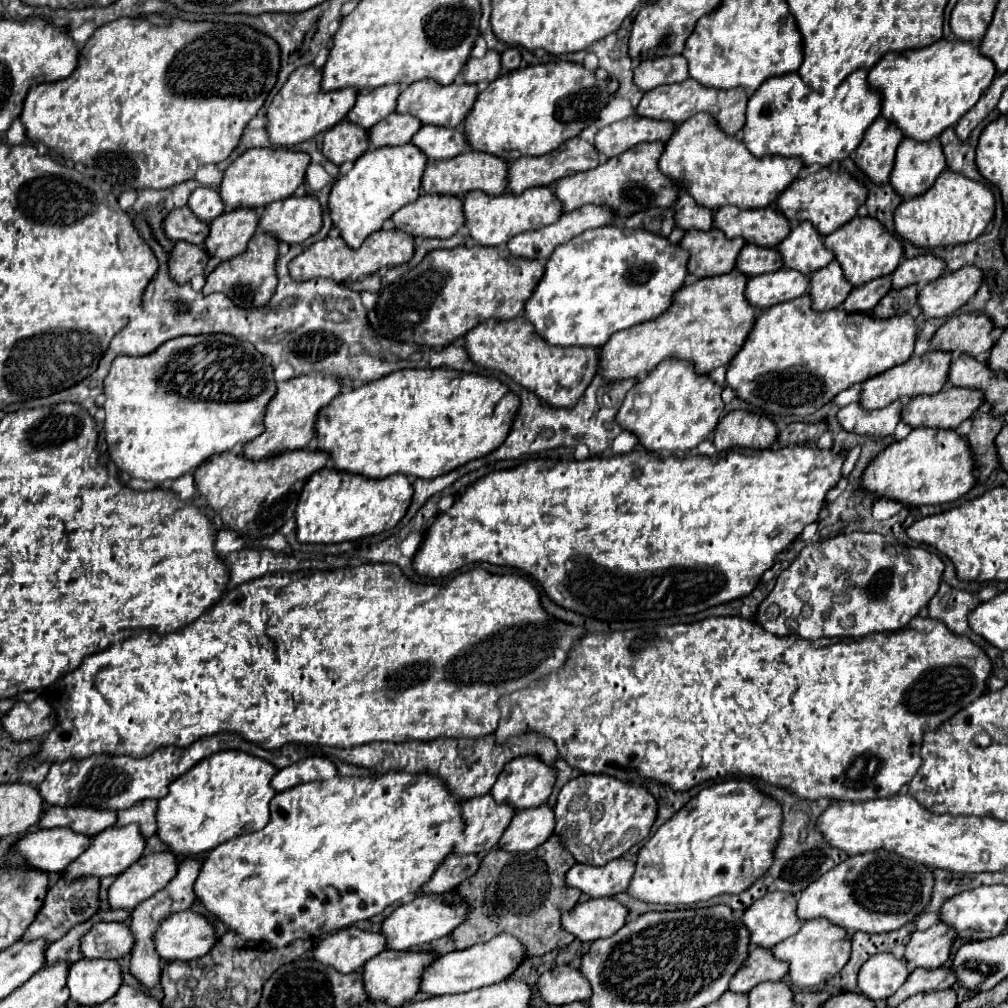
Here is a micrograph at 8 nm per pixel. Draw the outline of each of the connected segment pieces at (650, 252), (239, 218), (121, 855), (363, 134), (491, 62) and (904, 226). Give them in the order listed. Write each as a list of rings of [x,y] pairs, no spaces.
[[[602,226],[586,230],[570,242],[558,246],[546,272],[526,304],[524,316],[534,324],[536,332],[554,346],[604,346],[614,332],[658,318],[674,302],[674,292],[684,286],[688,276],[688,252],[672,244],[664,236],[650,230],[630,230],[618,226]]]
[[[236,208],[218,216],[210,224],[210,234],[204,242],[210,256],[220,260],[230,260],[236,254],[242,254],[248,246],[248,240],[258,228],[258,214],[254,208]]]
[[[130,824],[130,826],[112,826],[106,828],[104,832],[96,834],[92,838],[90,848],[78,856],[64,874],[70,876],[70,880],[80,878],[80,876],[98,876],[98,878],[106,878],[106,876],[118,876],[122,874],[128,866],[132,866],[144,852],[146,848],[146,840],[144,836],[140,836],[138,824]]]
[[[344,120],[324,134],[322,152],[328,160],[340,166],[344,162],[354,162],[356,158],[360,158],[368,150],[368,146],[368,130],[356,128],[356,124]]]
[[[488,50],[484,58],[470,58],[468,64],[462,70],[462,80],[468,84],[478,84],[478,86],[486,86],[490,82],[494,82],[502,72],[502,64],[500,64],[500,52]]]
[[[944,170],[924,196],[902,200],[902,204],[894,212],[894,224],[896,232],[914,246],[924,246],[928,250],[944,246],[950,248],[976,240],[976,236],[980,236],[994,218],[994,206],[996,198],[990,188],[958,172]]]

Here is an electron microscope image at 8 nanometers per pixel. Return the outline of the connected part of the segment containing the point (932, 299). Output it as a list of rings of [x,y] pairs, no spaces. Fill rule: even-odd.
[[[964,266],[956,272],[948,272],[944,278],[920,288],[918,304],[926,318],[946,318],[962,308],[980,288],[984,274],[976,266]]]

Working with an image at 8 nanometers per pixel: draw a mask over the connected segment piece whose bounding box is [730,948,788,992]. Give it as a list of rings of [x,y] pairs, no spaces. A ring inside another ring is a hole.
[[[754,948],[748,960],[742,964],[738,974],[730,982],[732,992],[750,992],[760,982],[776,982],[788,974],[788,964],[784,960],[776,960],[772,950]]]

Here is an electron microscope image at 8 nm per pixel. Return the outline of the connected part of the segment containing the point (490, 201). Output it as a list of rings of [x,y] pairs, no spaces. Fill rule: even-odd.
[[[550,186],[530,188],[528,192],[522,192],[520,196],[508,196],[508,192],[500,196],[488,196],[486,192],[472,190],[464,198],[464,214],[466,214],[466,228],[470,228],[470,236],[478,244],[506,246],[510,238],[522,232],[538,230],[542,226],[554,224],[562,216],[562,204]]]

